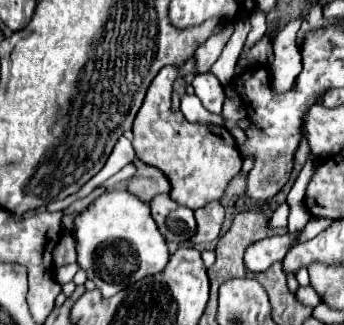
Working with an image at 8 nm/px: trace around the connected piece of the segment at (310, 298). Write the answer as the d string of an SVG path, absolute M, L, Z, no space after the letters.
M299 286L299 290L297 290L297 298L299 298L303 304L311 306L311 308L315 308L315 306L321 302L319 294L317 294L317 292L315 292L311 286L307 286L307 288Z

